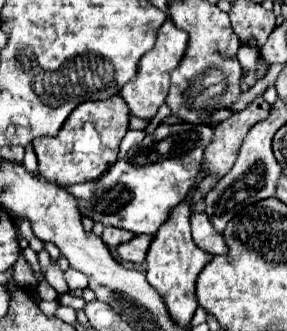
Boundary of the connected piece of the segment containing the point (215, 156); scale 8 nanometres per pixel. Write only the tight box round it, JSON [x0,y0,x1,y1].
[204,96,270,178]

